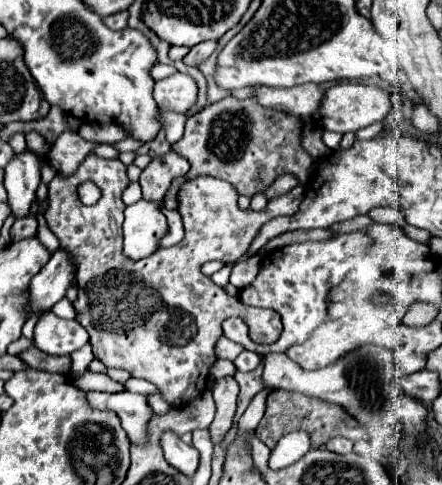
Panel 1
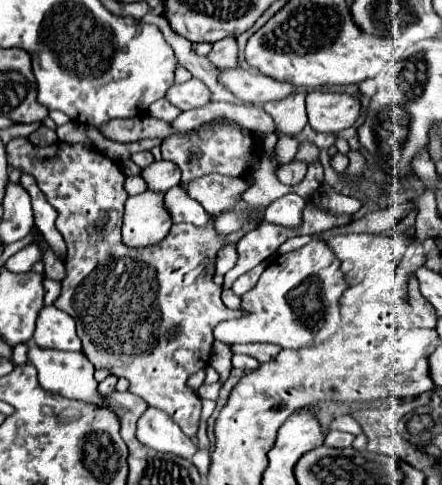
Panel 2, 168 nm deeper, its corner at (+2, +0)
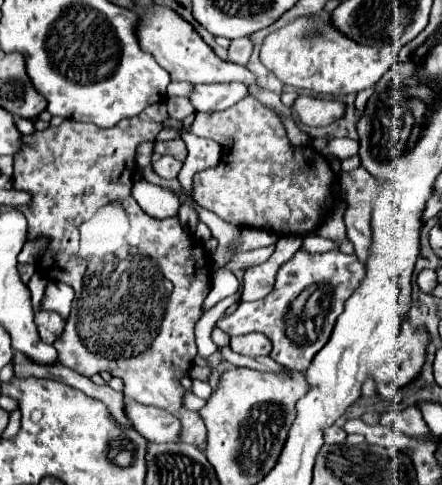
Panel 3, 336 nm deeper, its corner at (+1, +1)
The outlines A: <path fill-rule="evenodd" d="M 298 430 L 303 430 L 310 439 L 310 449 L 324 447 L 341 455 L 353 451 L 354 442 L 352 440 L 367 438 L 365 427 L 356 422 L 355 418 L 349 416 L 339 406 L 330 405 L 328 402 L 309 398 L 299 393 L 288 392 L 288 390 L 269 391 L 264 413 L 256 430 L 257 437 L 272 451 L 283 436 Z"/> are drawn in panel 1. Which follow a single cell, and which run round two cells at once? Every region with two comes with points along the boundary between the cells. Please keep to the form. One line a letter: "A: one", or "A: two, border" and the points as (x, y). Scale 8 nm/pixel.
A: two, border (351, 441), (342, 436), (332, 437), (325, 444), (325, 447)

